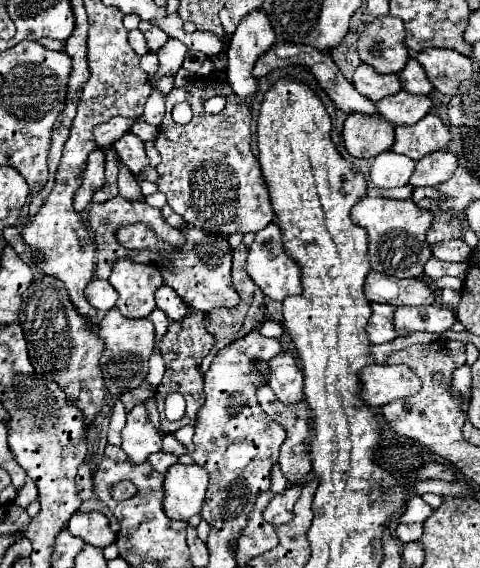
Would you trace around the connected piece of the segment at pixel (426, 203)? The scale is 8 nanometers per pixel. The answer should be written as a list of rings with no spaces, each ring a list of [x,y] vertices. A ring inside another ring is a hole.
[[[422,198],[418,202],[420,208],[428,208],[432,214],[434,214],[434,222],[432,222],[432,228],[430,232],[426,234],[426,242],[428,244],[440,244],[440,242],[446,242],[446,240],[454,240],[454,238],[460,238],[462,236],[462,222],[458,216],[454,216],[452,212],[446,212],[442,210],[434,200],[430,198]]]

